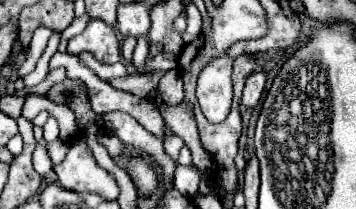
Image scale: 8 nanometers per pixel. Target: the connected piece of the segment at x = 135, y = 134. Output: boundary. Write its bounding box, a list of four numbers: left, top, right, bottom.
[104,112,174,190]

